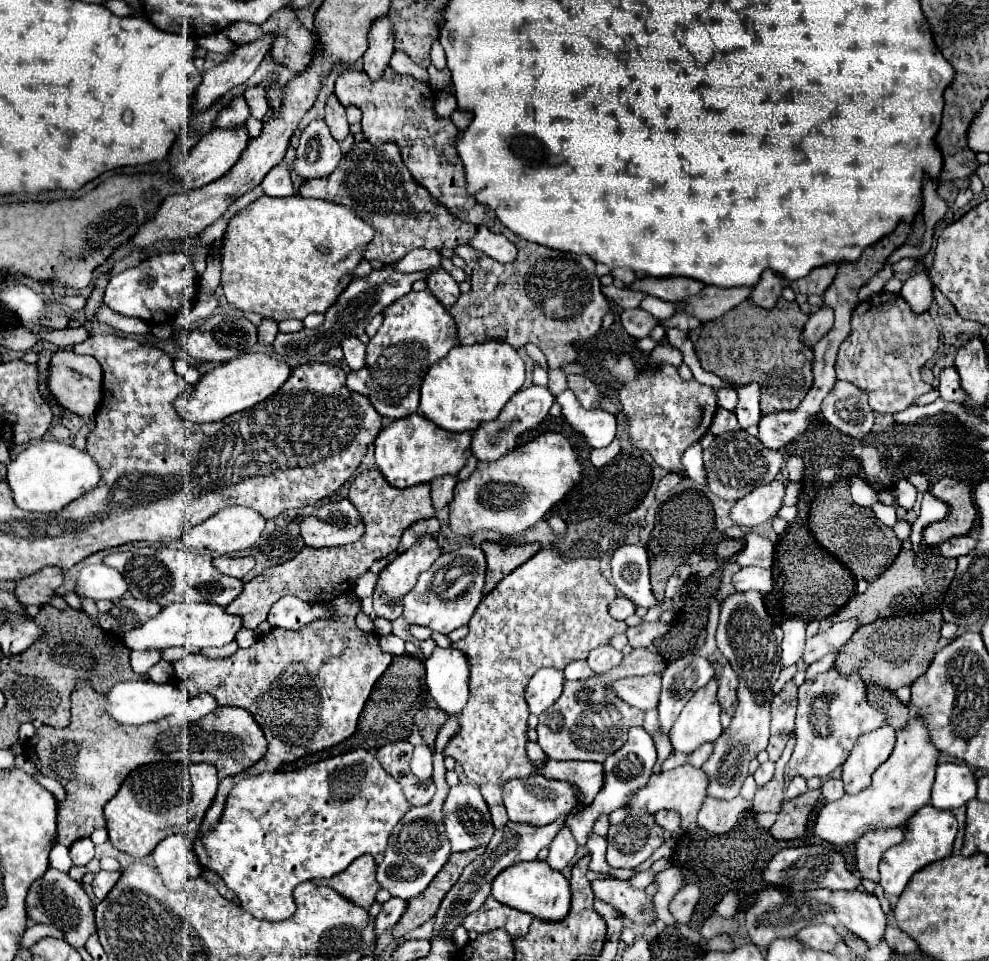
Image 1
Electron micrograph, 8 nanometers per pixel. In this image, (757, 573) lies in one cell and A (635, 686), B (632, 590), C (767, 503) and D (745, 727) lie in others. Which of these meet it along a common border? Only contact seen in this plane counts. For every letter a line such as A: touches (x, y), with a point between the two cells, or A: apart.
A: apart
B: apart
C: apart
D: touches (750, 589)

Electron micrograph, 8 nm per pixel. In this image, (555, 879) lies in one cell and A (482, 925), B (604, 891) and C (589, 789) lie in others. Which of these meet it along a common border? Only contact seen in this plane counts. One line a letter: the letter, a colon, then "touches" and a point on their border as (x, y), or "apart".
A: touches (510, 906)
B: apart
C: apart

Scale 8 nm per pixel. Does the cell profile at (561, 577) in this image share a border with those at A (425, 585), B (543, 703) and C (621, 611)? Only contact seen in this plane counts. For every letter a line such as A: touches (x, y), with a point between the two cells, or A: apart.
A: touches (476, 610)
B: touches (530, 679)
C: touches (610, 614)

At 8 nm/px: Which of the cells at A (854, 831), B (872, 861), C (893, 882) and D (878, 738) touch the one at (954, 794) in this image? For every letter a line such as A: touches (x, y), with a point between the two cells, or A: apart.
A: touches (933, 783)
B: apart
C: touches (939, 807)
D: apart

